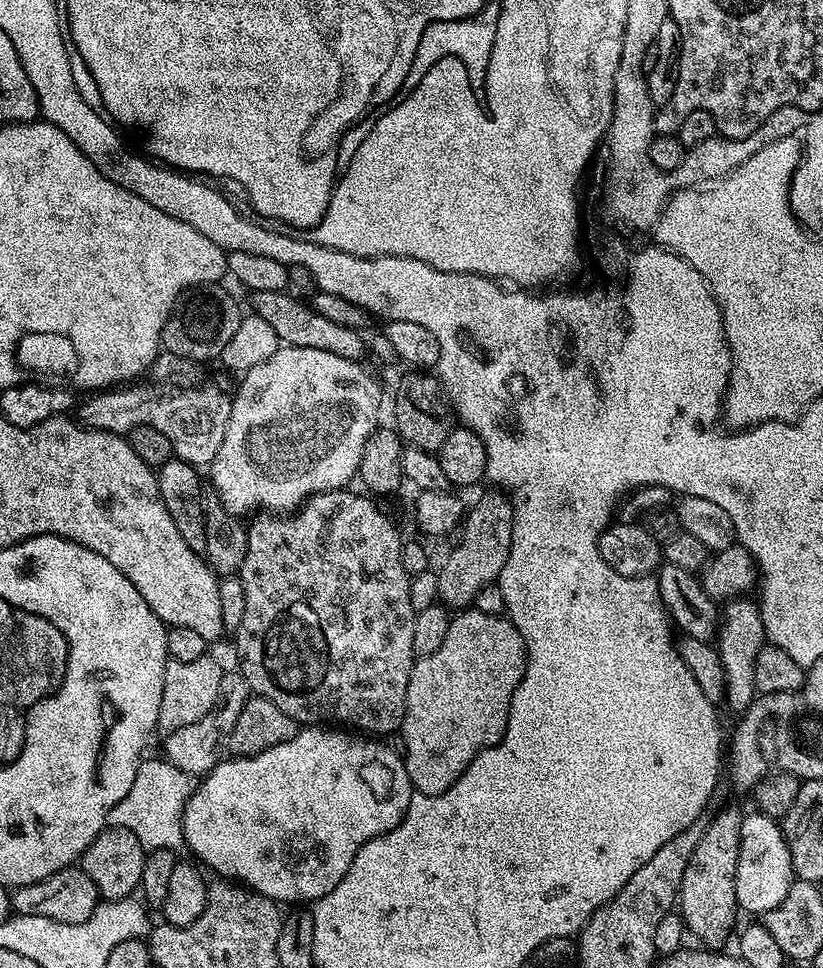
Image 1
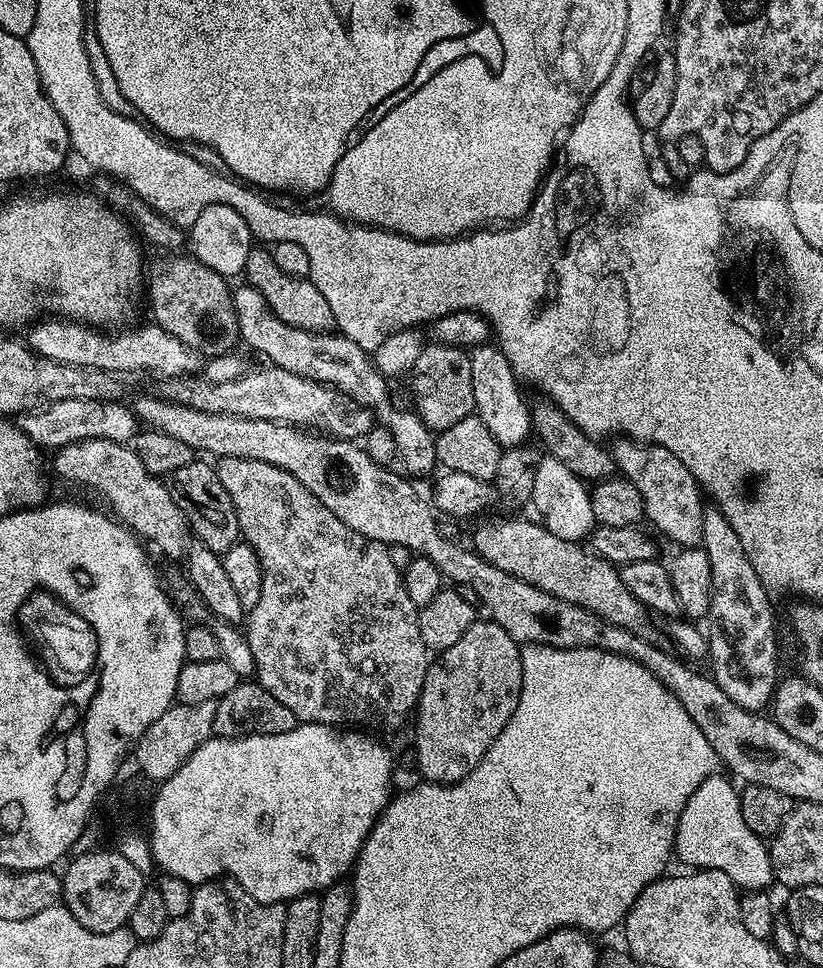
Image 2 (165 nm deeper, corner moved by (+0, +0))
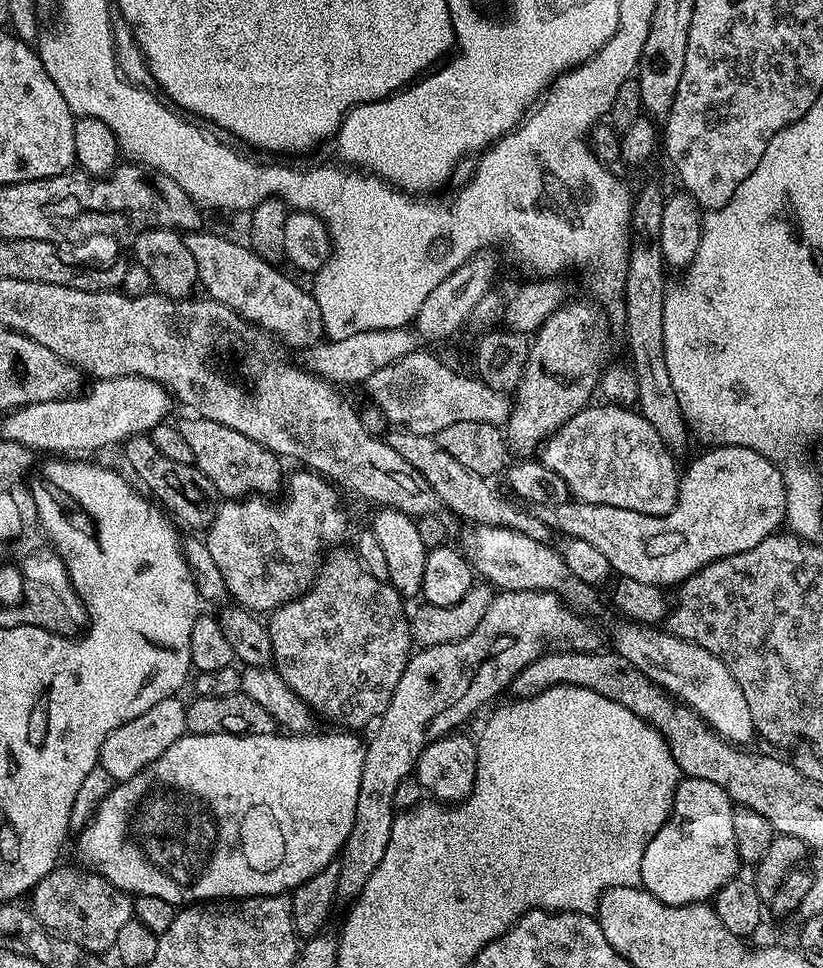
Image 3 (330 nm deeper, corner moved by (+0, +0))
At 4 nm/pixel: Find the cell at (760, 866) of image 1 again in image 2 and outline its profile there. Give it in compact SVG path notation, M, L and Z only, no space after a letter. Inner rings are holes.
M717 774L711 776L690 796L686 806L680 815L680 821L676 827L675 859L684 864L692 864L693 869L717 868L722 874L730 874L730 878L740 890L764 890L774 880L772 870L772 854L769 845L761 836L754 834L750 826L746 826L745 820L740 813L740 792L737 785L727 775Z

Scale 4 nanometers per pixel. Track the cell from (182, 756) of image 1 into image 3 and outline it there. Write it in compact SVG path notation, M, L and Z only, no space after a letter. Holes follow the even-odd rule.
M171 696L158 702L158 706L150 706L146 714L138 714L138 718L118 726L118 730L109 734L100 751L99 767L105 768L113 776L113 781L128 780L142 771L147 764L154 763L163 752L170 746L174 746L174 742L181 740L187 732L188 710L185 701L182 702L180 698Z

